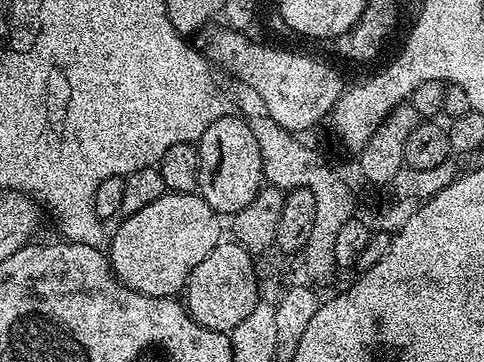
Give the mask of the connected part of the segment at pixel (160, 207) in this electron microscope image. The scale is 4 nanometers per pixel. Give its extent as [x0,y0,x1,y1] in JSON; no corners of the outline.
[107,190,222,297]

